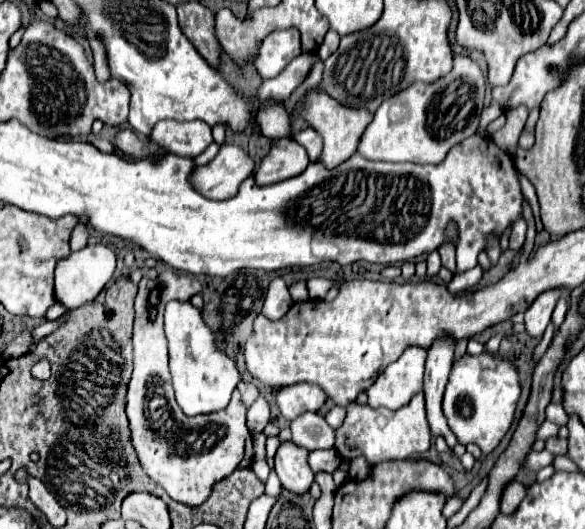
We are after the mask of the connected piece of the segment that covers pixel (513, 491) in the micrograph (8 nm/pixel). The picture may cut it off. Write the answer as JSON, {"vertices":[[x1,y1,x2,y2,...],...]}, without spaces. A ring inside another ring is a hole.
{"vertices":[[517,480,511,482,505,490,503,490,503,498,501,498,501,512,515,512,515,508,521,504,521,500,525,498,525,486,519,484]]}

